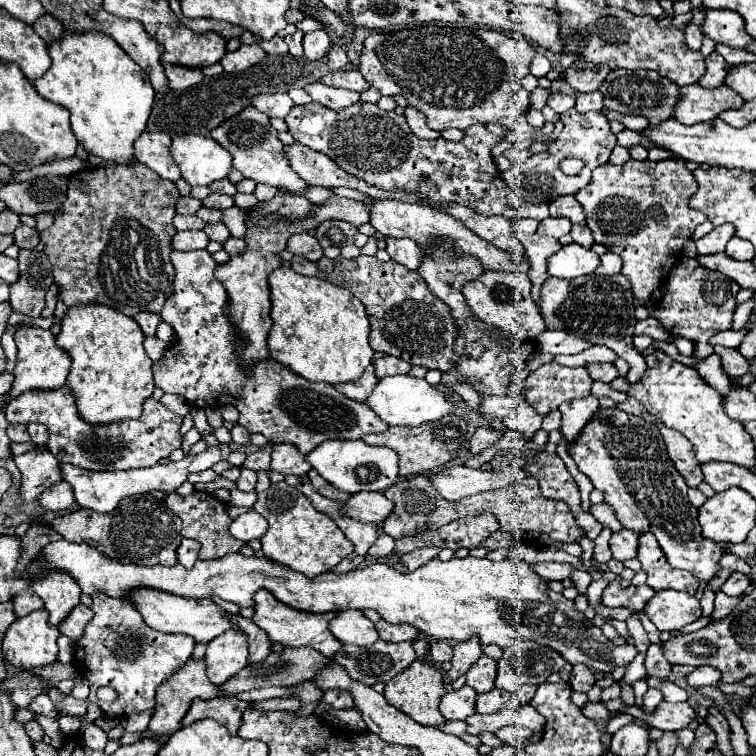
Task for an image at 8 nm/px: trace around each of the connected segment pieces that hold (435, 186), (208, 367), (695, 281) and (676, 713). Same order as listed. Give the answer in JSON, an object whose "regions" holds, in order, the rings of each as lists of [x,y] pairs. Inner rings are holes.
{"regions":[[[[363,101],[341,111],[331,111],[319,103],[293,105],[285,123],[297,143],[329,155],[343,171],[383,191],[415,193],[429,205],[469,205],[481,215],[499,215],[513,221],[521,217],[543,221],[549,217],[547,205],[521,203],[503,181],[491,157],[491,149],[509,135],[509,129],[503,125],[471,125],[461,141],[447,141],[443,137],[425,141],[411,133],[403,115],[381,111],[377,105]]],[[[205,249],[185,253],[171,251],[171,263],[175,267],[173,293],[169,295],[169,301],[165,301],[161,309],[161,319],[173,327],[173,331],[177,333],[177,341],[169,347],[169,351],[161,361],[153,363],[153,375],[157,387],[161,387],[165,393],[183,395],[191,407],[199,409],[235,405],[239,411],[239,425],[245,427],[249,433],[261,433],[269,439],[269,443],[293,443],[299,447],[299,453],[303,455],[311,453],[317,445],[321,445],[327,439],[361,439],[367,433],[383,433],[389,427],[365,403],[357,403],[345,397],[329,383],[307,381],[301,375],[293,373],[291,369],[277,363],[275,359],[265,359],[259,361],[259,365],[241,369],[237,357],[243,339],[237,335],[239,331],[229,319],[227,291],[213,275],[217,263]]],[[[681,257],[667,277],[667,291],[659,307],[653,309],[651,317],[655,317],[673,337],[685,337],[693,341],[695,357],[705,359],[707,355],[713,353],[713,347],[709,345],[709,337],[713,337],[719,331],[731,329],[733,311],[737,309],[735,297],[739,289],[741,287],[723,273],[701,269],[697,267],[695,259]]],[[[620,698],[604,702],[610,712],[623,712],[632,715],[641,726],[655,727],[659,731],[679,731],[685,729],[695,717],[695,709],[685,703],[661,701],[653,713],[646,714],[636,705],[626,706]]]]}

